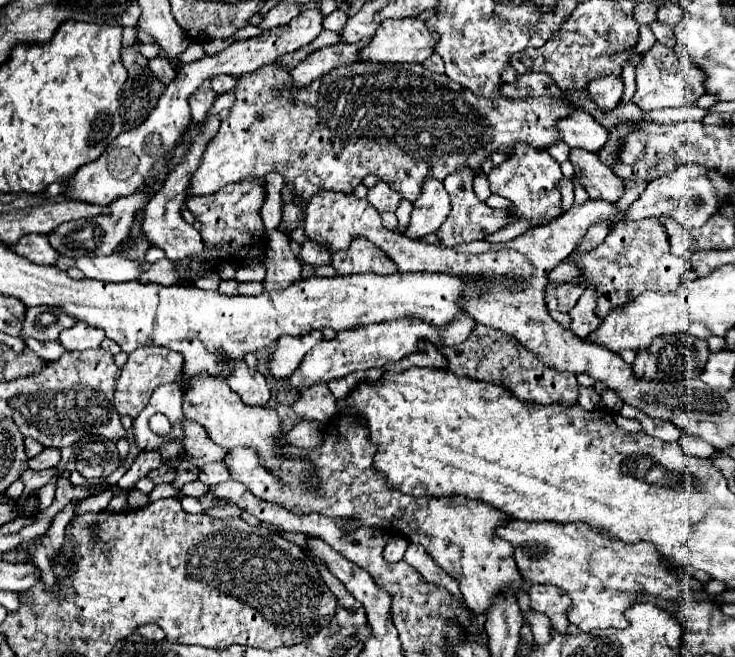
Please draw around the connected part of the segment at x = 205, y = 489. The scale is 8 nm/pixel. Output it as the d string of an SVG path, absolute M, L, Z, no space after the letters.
M199 480L185 484L180 489L180 493L182 493L184 496L190 496L197 499L207 494L209 491L210 491L210 486L205 485Z

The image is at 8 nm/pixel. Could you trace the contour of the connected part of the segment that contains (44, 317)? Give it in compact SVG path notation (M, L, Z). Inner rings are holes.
M48 307L28 309L26 321L42 321L42 341L56 341L64 329L76 323L76 319L66 317L58 309L48 309Z

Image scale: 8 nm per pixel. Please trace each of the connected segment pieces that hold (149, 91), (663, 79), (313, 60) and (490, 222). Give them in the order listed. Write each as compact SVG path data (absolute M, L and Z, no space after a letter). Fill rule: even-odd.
M140 43L122 49L122 61L128 69L128 79L120 91L120 117L124 129L132 129L148 117L152 107L156 107L166 85L156 81L156 75L148 69L148 59L140 53Z
M654 43L644 55L642 63L636 69L636 93L632 103L636 103L642 111L652 111L660 107L684 107L696 105L696 99L704 95L704 73L698 69L690 57L678 59L674 51L662 43ZM676 66L680 71L676 71Z
M368 41L360 43L338 43L330 47L322 47L312 51L302 63L296 65L296 69L290 71L292 77L292 87L304 87L322 77L324 73L338 69L340 65L352 65L358 59L358 51L366 45Z
M462 169L462 171L456 171L444 179L444 187L452 199L452 211L446 217L446 221L442 223L442 227L436 231L438 241L444 247L456 247L460 243L468 243L468 241L474 241L478 237L488 237L512 221L508 209L488 207L486 201L480 201L476 197L476 193L472 191L472 177L474 177L472 171Z

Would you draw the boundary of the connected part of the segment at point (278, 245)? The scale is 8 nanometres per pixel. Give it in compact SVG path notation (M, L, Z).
M278 229L268 231L268 249L270 249L270 253L266 253L266 261L264 261L266 291L280 291L302 279L302 275L300 275L302 265L290 251L288 235L280 233Z

